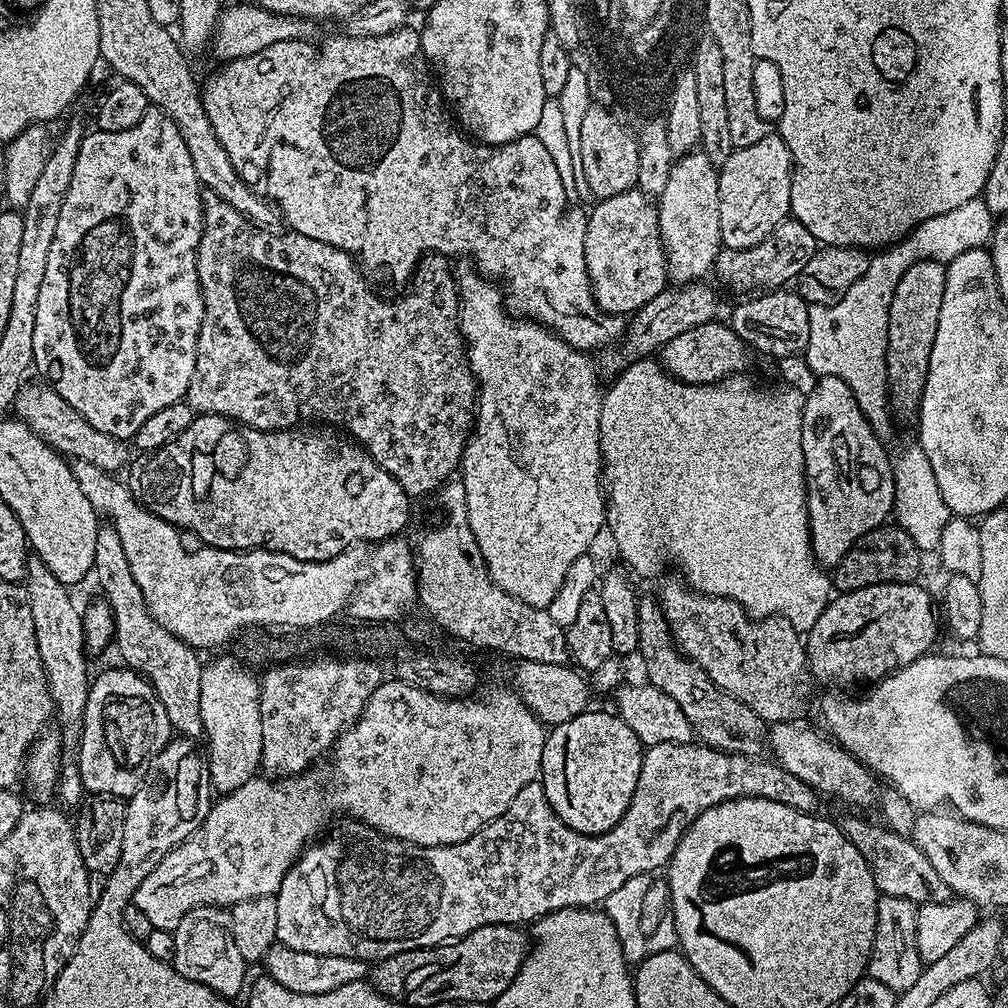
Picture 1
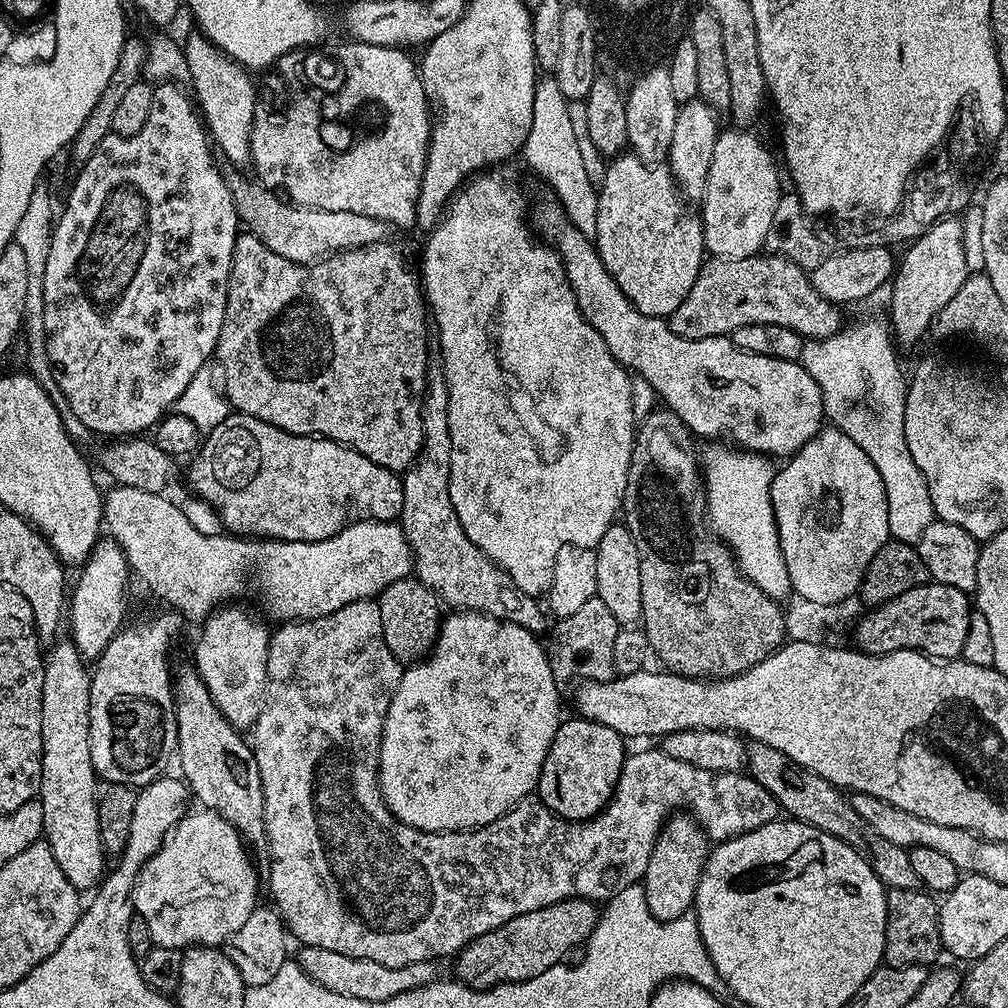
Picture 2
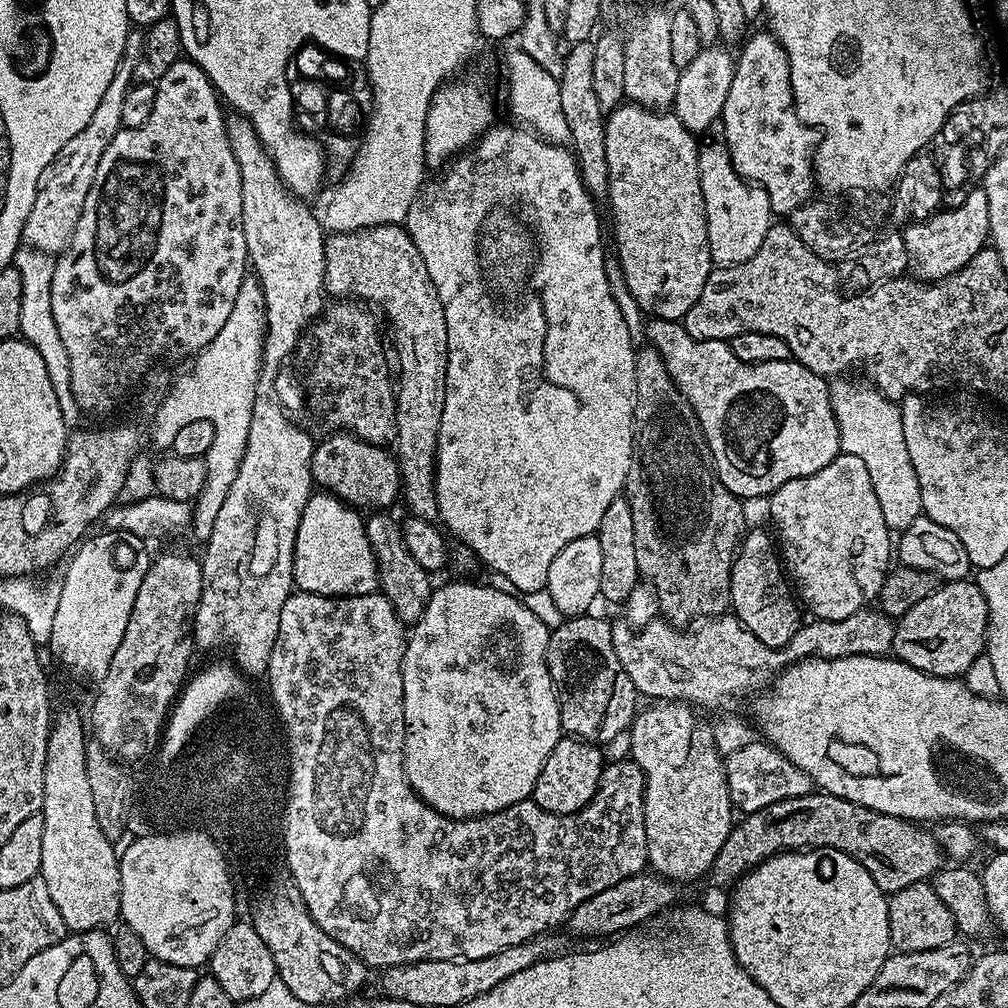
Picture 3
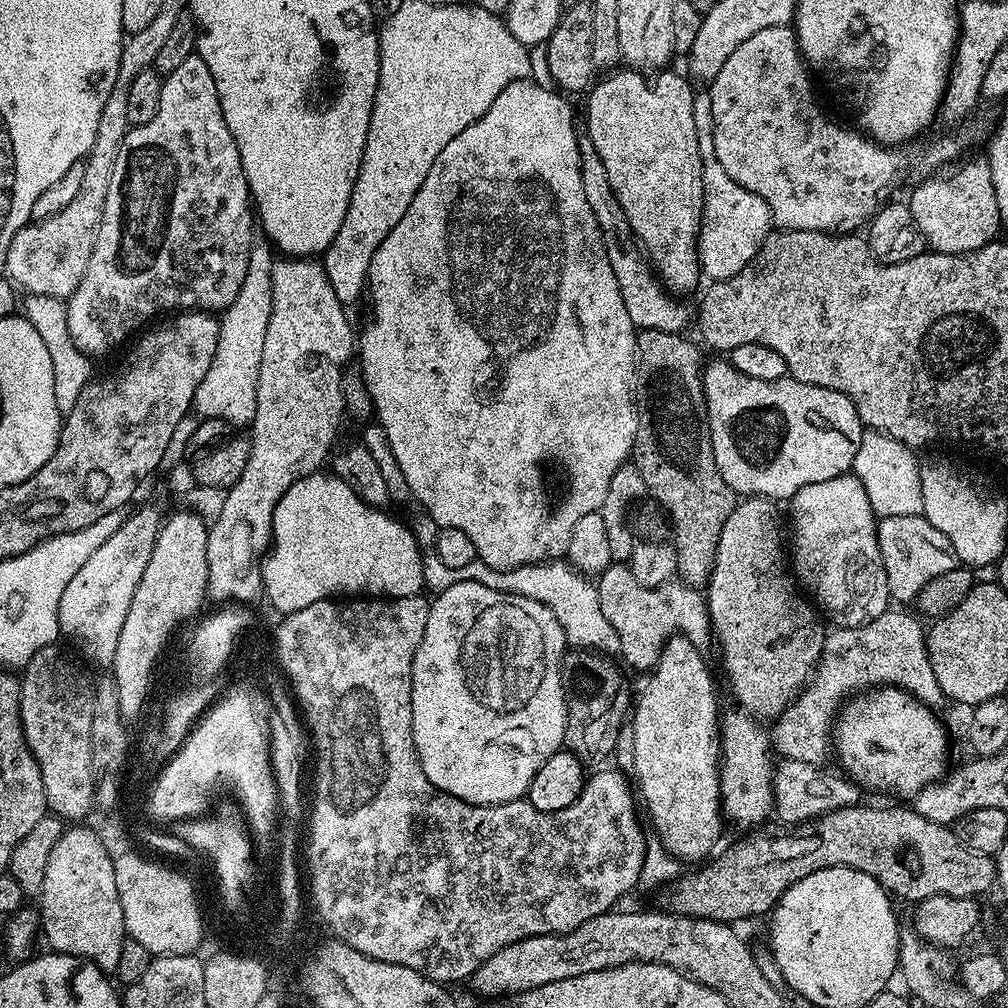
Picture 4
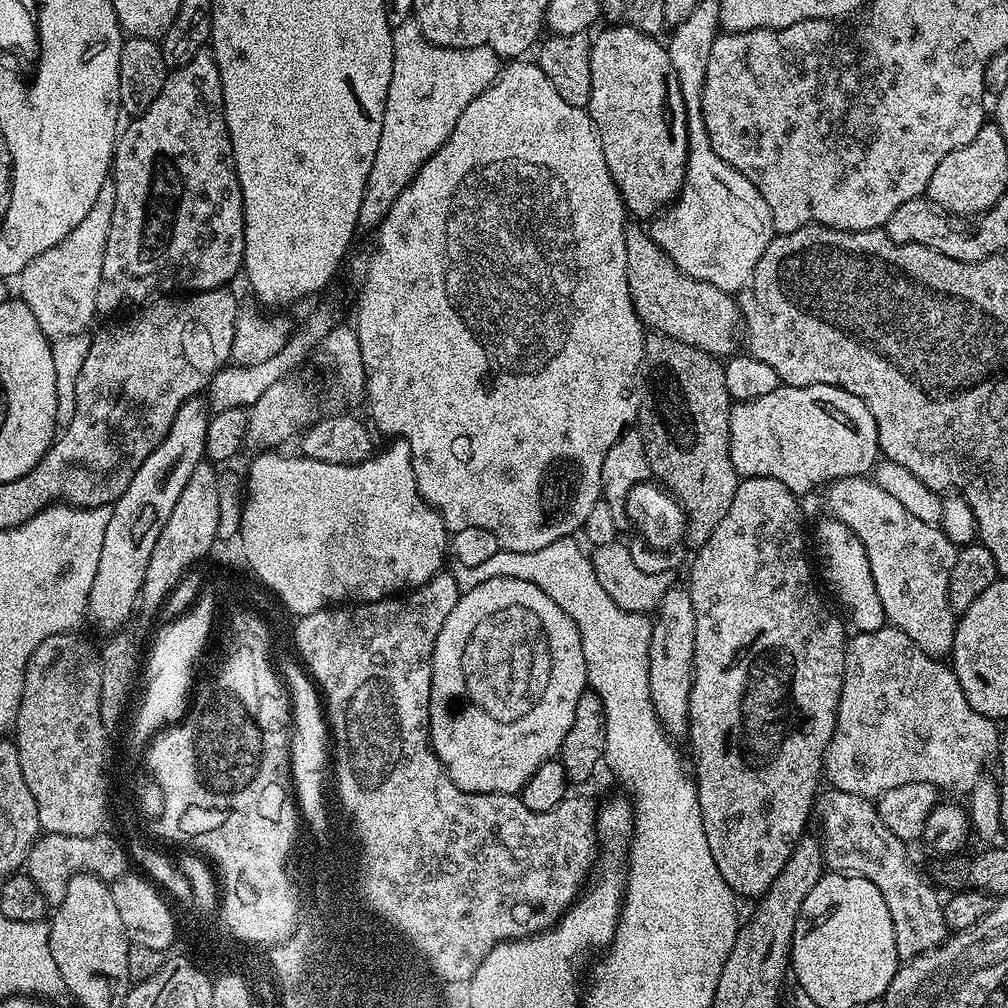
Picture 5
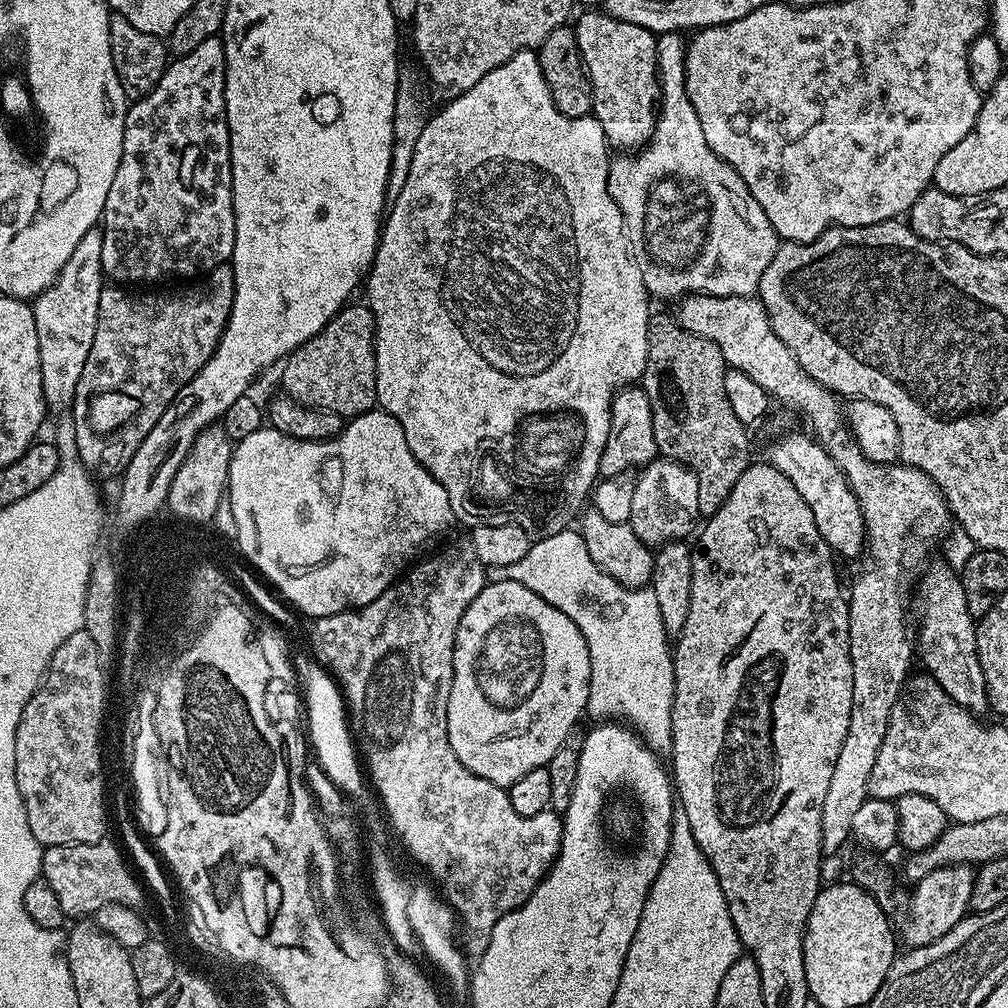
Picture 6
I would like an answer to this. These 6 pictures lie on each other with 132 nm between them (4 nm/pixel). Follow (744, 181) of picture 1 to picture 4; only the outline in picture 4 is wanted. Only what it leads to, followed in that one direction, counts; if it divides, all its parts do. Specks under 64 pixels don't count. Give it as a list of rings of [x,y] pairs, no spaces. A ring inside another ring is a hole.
[[[707,94],[697,95],[692,101],[694,126],[698,130],[698,150],[704,167],[704,213],[700,219],[698,247],[700,270],[709,281],[729,280],[752,261],[762,242],[773,227],[772,215],[766,202],[757,192],[748,192],[718,162],[712,137],[712,107]]]

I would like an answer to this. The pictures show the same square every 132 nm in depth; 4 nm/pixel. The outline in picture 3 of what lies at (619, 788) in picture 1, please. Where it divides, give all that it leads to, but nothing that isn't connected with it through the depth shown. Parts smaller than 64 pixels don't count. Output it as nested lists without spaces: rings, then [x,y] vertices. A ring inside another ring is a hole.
[[[561,738],[554,746],[550,758],[546,758],[542,774],[538,774],[531,799],[542,810],[553,812],[556,816],[571,816],[573,812],[582,810],[594,798],[600,785],[600,775],[606,767],[606,759],[600,752],[603,751],[587,740]]]

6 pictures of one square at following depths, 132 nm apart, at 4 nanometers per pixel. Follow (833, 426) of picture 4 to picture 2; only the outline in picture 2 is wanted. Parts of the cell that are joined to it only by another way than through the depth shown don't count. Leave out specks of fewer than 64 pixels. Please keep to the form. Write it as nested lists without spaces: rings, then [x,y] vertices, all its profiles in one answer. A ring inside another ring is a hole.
[[[548,198],[545,204],[535,205],[534,222],[540,226],[539,235],[547,240],[551,247],[560,255],[564,264],[564,273],[576,295],[576,301],[581,314],[602,334],[610,354],[627,368],[629,373],[635,374],[651,386],[653,393],[662,399],[663,407],[669,412],[678,414],[681,424],[688,429],[693,437],[705,436],[708,442],[716,442],[719,436],[725,436],[725,441],[731,442],[737,449],[746,452],[758,452],[769,457],[787,458],[800,451],[800,448],[810,442],[820,433],[825,423],[824,399],[822,390],[814,378],[804,369],[803,363],[795,360],[779,360],[766,358],[762,354],[750,354],[738,346],[728,336],[714,338],[698,338],[687,340],[668,325],[667,319],[659,316],[642,314],[629,302],[626,294],[614,282],[610,270],[596,253],[595,243],[584,236],[573,224],[568,223],[568,215],[555,199]]]

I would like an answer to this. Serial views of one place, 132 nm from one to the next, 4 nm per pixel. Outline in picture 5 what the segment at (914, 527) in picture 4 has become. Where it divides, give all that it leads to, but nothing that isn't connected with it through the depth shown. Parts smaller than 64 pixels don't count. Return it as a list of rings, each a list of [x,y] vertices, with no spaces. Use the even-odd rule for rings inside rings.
[[[867,475],[847,476],[841,480],[831,481],[827,485],[828,491],[828,508],[831,519],[841,520],[843,524],[848,525],[849,530],[860,539],[862,546],[866,550],[866,558],[870,558],[870,574],[874,574],[874,586],[878,598],[882,598],[882,610],[884,611],[884,619],[889,625],[898,630],[902,630],[902,634],[910,637],[918,647],[921,648],[928,656],[944,658],[952,651],[952,643],[954,642],[954,634],[956,633],[957,613],[953,612],[950,602],[948,601],[948,587],[950,586],[950,570],[954,570],[954,562],[956,561],[957,545],[950,542],[950,538],[946,538],[946,534],[934,524],[922,522],[922,518],[914,518],[914,514],[910,514],[910,510],[906,510],[906,506],[902,506],[890,494],[886,494],[886,490],[882,490],[882,486],[876,484],[875,479],[869,478]]]

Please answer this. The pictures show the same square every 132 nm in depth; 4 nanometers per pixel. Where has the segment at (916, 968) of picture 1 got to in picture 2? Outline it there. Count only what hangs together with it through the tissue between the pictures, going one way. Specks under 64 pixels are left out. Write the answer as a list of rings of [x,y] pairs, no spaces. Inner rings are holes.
[[[915,888],[887,889],[888,921],[883,963],[890,968],[905,968],[922,964],[932,966],[942,956],[940,943],[940,910],[937,901],[927,891]]]

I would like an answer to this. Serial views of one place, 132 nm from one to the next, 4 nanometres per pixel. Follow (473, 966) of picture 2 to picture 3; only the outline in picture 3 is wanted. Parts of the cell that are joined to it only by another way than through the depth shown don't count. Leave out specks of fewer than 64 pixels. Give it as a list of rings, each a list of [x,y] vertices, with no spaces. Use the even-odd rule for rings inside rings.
[[[631,876],[618,882],[618,886],[610,886],[610,890],[602,890],[602,894],[594,894],[594,898],[586,898],[586,902],[582,902],[572,911],[570,925],[572,924],[573,930],[580,936],[612,938],[617,934],[624,934],[627,928],[636,928],[643,920],[666,911],[676,900],[676,888],[677,885],[673,881],[666,880],[663,876]]]

